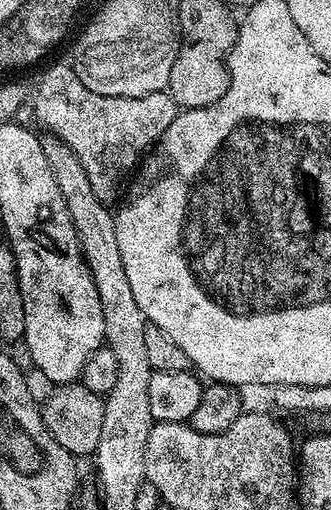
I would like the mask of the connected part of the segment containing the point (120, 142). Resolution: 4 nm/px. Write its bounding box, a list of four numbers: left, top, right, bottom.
[33,63,179,206]

